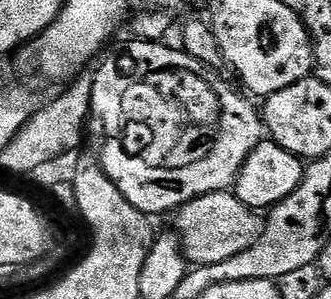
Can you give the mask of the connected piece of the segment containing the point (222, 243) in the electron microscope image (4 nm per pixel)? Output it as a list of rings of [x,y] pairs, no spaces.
[[[232,190],[195,197],[177,208],[172,219],[172,230],[176,239],[181,242],[181,252],[193,267],[219,265],[219,261],[227,261],[227,257],[243,253],[243,249],[255,245],[263,226],[262,216],[256,210],[243,205],[243,201],[239,201]]]

